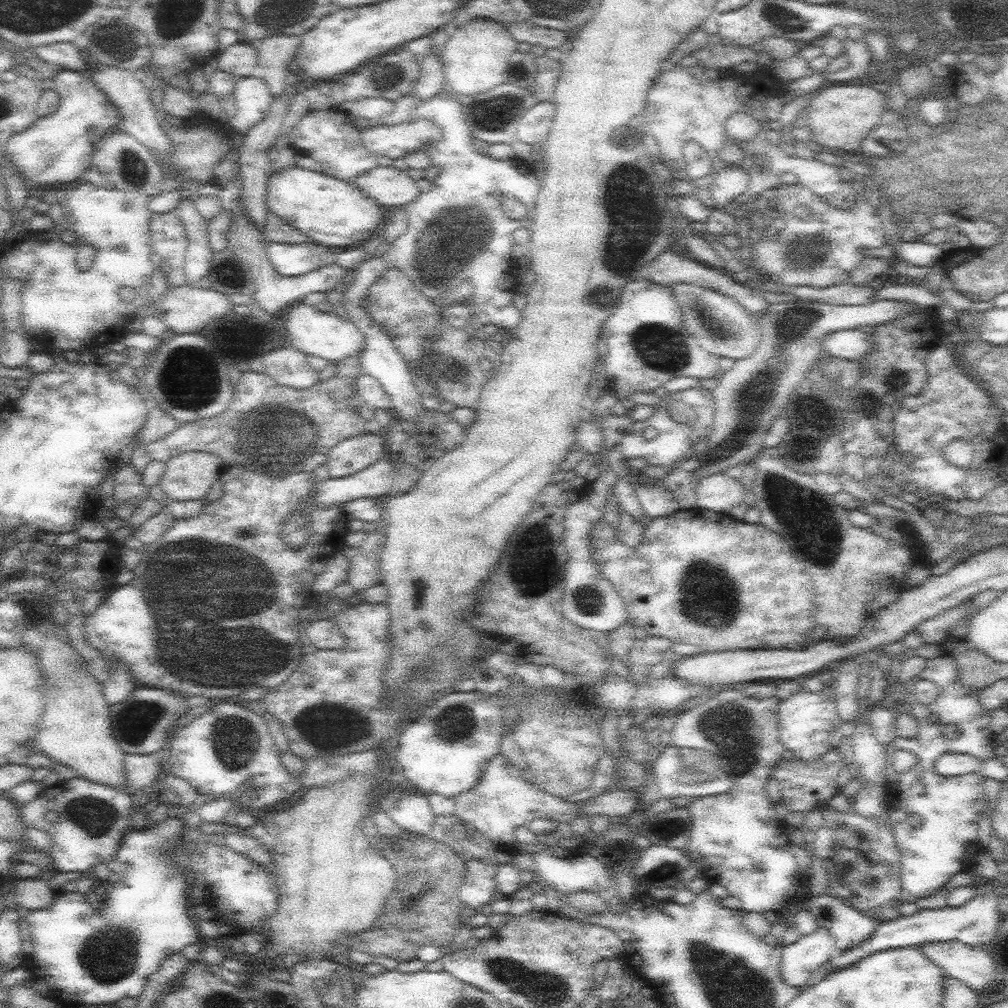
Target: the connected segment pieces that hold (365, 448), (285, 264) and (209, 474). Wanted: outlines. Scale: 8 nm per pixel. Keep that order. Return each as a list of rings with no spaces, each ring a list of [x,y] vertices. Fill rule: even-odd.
[[[369,432],[334,446],[326,462],[330,479],[345,478],[376,464],[387,455],[384,448],[384,438]]]
[[[312,240],[298,244],[268,242],[267,253],[274,268],[286,277],[300,277],[336,263],[339,247],[327,247]]]
[[[186,452],[172,458],[167,464],[166,474],[162,476],[158,486],[166,492],[169,500],[178,502],[181,500],[205,500],[212,484],[218,479],[222,479],[227,470],[226,463],[218,455],[204,452]]]

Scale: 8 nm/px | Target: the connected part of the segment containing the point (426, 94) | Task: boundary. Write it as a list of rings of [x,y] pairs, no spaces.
[[[430,51],[421,63],[421,71],[414,92],[421,101],[428,100],[443,92],[446,84],[442,67],[442,55],[436,56]]]

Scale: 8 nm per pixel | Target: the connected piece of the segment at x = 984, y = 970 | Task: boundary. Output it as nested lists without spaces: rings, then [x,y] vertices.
[[[928,942],[922,944],[922,953],[936,966],[943,968],[950,977],[967,984],[972,990],[984,990],[994,978],[1000,976],[1000,966],[994,959],[994,951],[984,945],[971,946],[964,942]]]

